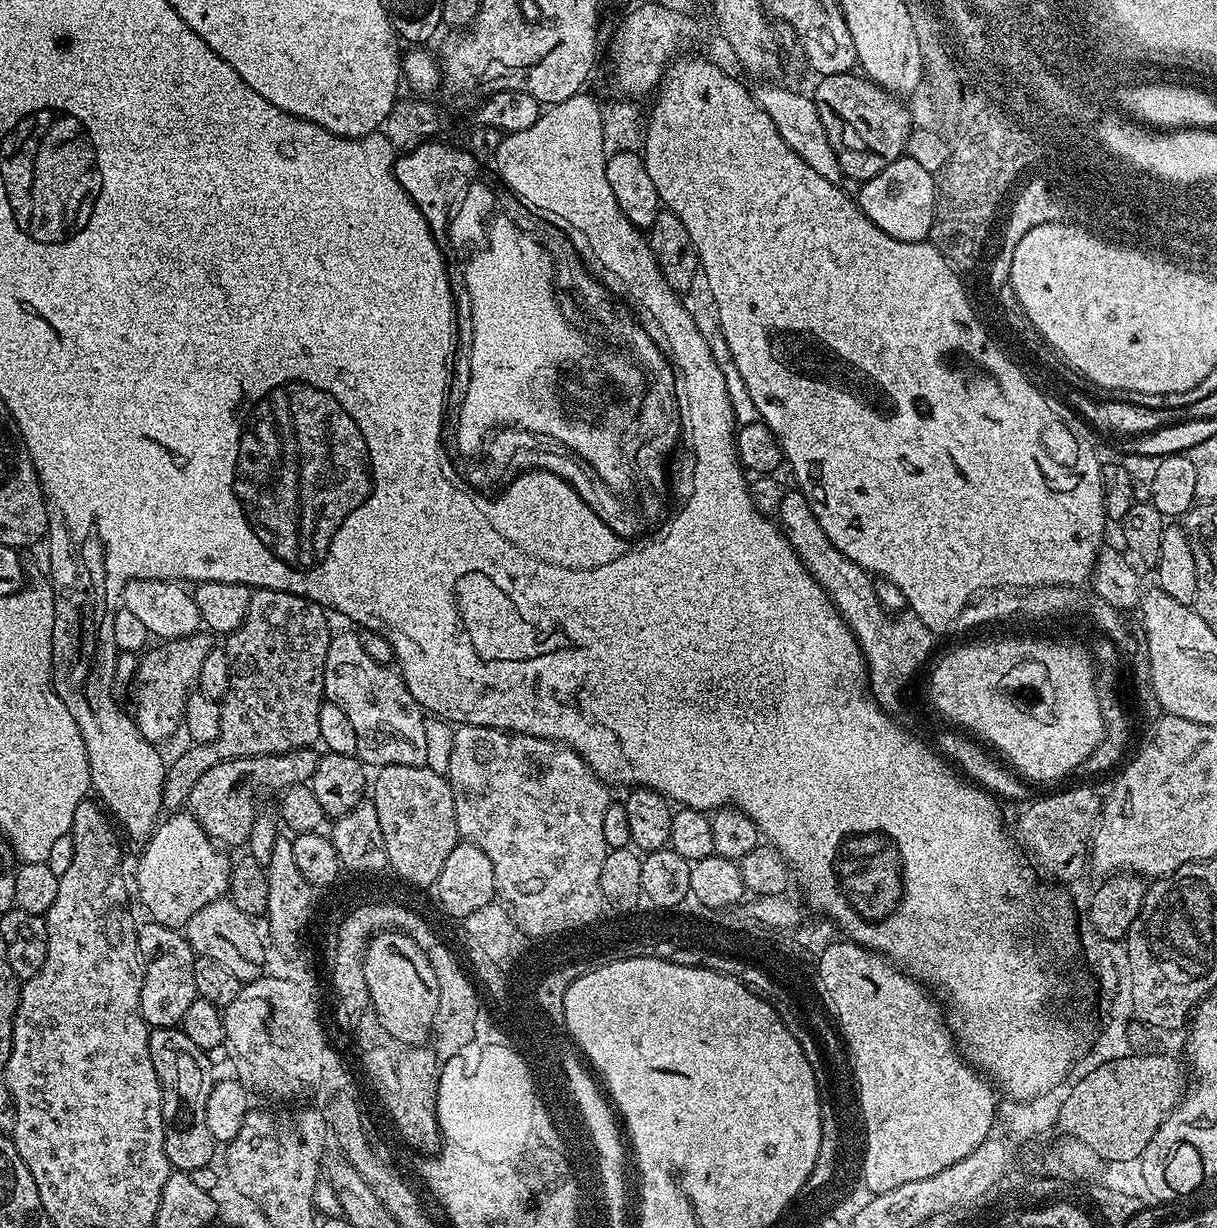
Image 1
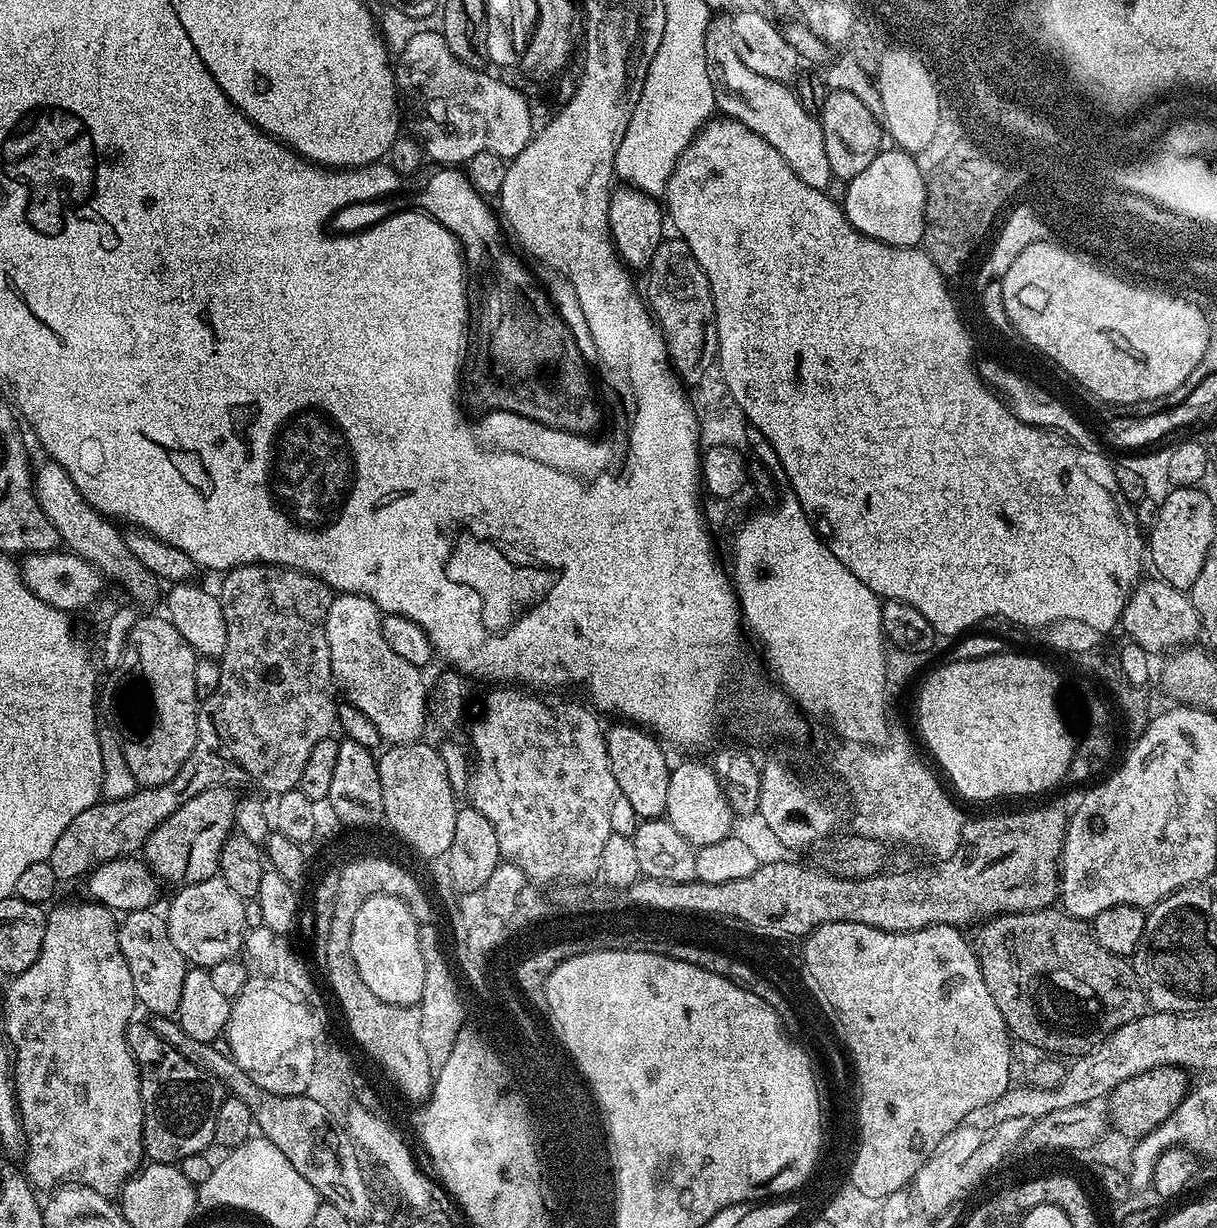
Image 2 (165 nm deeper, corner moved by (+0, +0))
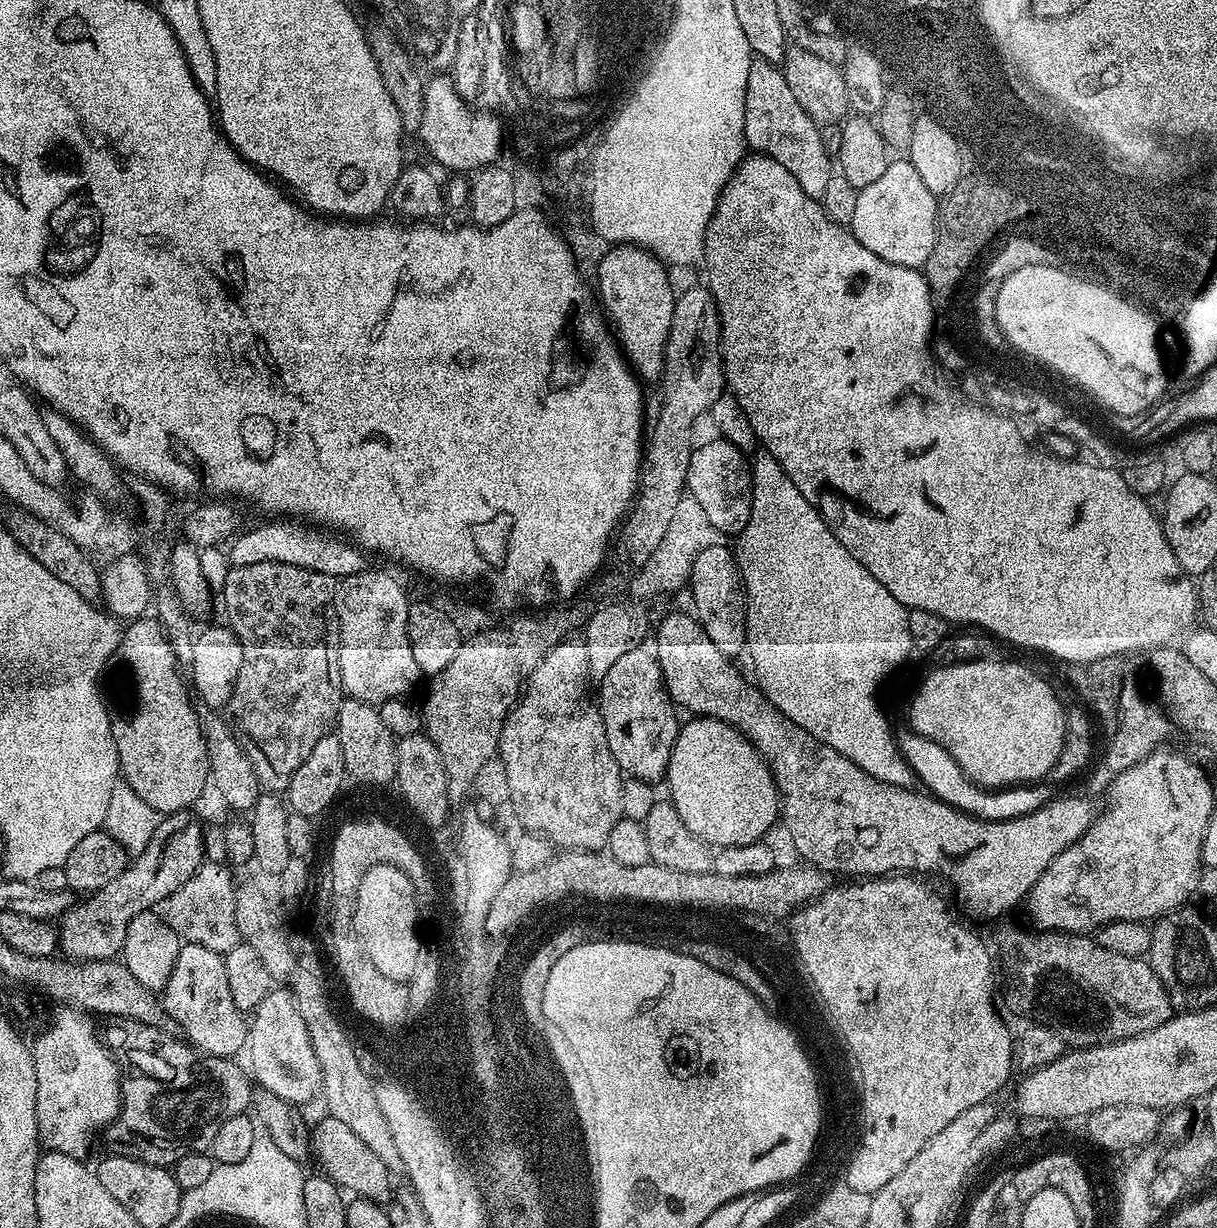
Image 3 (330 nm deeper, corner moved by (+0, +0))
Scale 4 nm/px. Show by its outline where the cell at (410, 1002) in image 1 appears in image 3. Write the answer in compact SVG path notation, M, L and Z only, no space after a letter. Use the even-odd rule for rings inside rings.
M375 864L366 870L366 874L362 874L353 922L376 969L386 978L405 982L411 980L422 937L420 932L416 933L418 897L415 885L410 878L406 878L406 874L402 874L402 870L398 870L398 866Z

